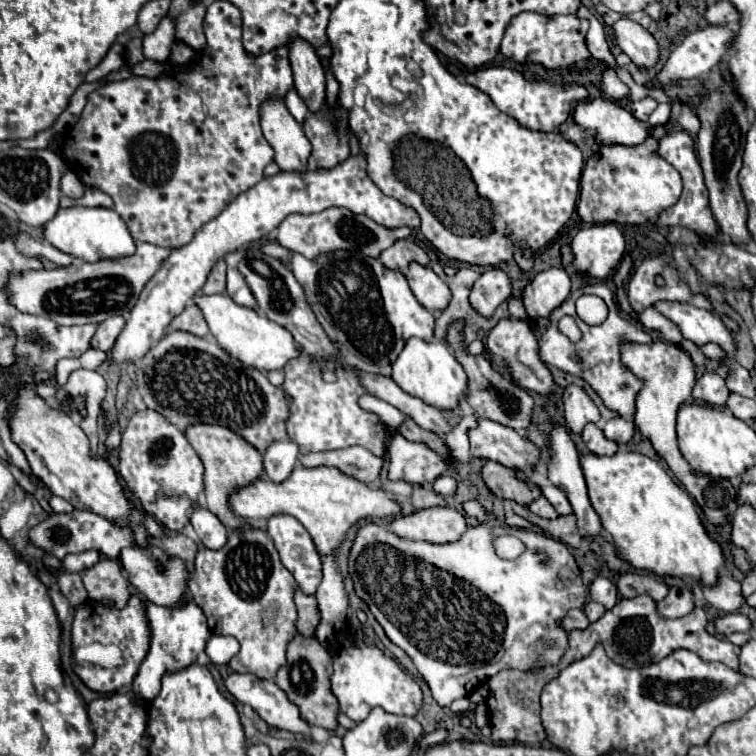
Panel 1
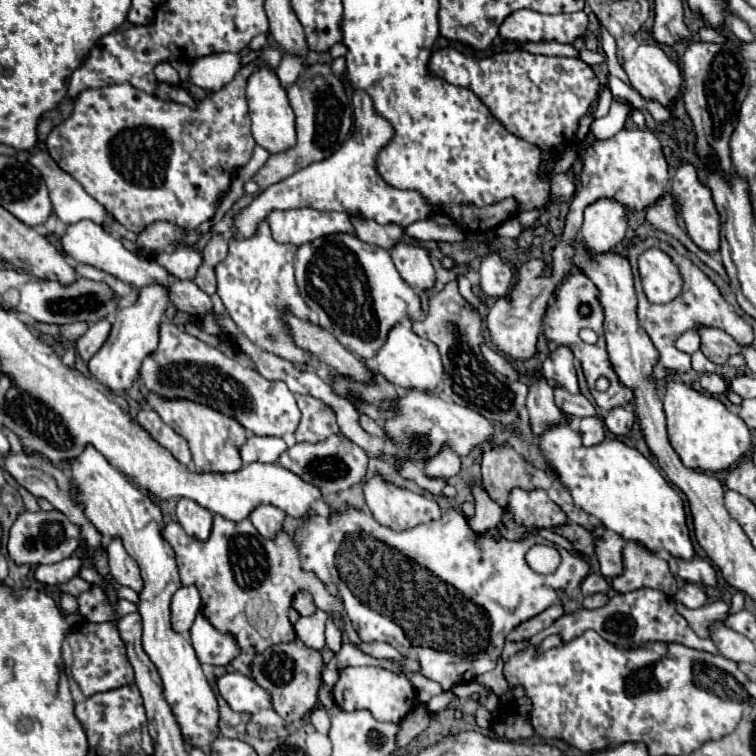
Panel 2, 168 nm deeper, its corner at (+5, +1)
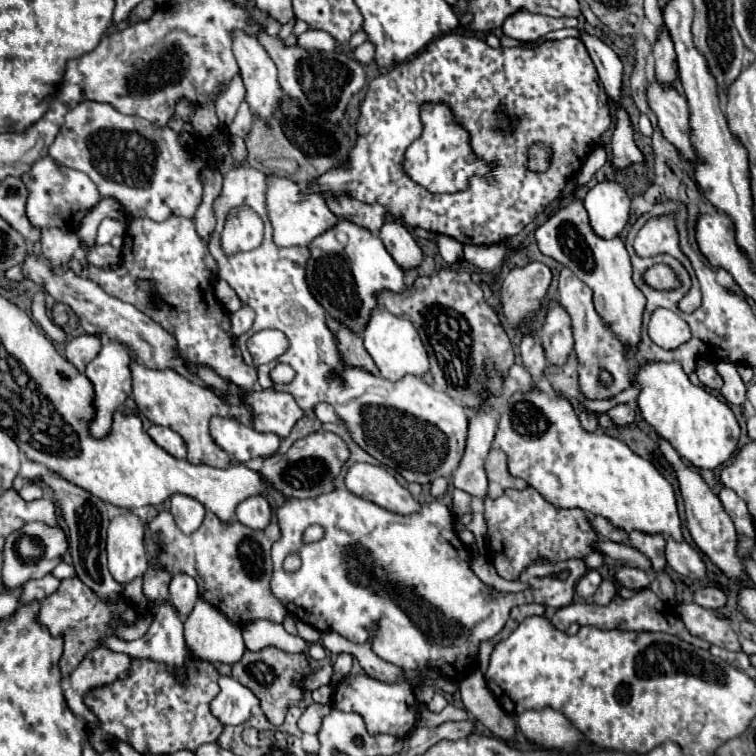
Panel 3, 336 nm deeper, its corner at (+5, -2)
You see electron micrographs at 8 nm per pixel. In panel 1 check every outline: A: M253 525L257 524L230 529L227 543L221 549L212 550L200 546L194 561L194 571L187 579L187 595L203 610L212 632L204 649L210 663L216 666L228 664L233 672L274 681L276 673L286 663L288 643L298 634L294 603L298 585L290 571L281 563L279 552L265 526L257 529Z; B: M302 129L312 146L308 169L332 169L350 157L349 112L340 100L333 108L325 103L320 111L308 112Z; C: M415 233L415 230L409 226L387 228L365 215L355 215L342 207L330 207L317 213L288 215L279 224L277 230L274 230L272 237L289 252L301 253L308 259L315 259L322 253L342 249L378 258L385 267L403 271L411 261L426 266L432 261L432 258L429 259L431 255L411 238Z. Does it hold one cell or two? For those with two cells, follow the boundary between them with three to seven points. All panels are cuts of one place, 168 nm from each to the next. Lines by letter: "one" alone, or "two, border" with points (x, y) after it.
A: two, border (212, 633), (217, 632), (230, 635), (238, 642), (239, 649), (228, 661), (228, 664)
B: one
C: two, border (410, 238), (397, 240), (378, 257)

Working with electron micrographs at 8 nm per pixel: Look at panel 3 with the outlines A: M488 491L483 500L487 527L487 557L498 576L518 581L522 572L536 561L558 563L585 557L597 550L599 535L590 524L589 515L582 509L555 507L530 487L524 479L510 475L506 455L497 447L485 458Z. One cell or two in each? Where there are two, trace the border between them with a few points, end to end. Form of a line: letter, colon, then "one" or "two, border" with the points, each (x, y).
A: two, border (528, 486), (521, 489), (508, 487), (495, 498), (487, 496)

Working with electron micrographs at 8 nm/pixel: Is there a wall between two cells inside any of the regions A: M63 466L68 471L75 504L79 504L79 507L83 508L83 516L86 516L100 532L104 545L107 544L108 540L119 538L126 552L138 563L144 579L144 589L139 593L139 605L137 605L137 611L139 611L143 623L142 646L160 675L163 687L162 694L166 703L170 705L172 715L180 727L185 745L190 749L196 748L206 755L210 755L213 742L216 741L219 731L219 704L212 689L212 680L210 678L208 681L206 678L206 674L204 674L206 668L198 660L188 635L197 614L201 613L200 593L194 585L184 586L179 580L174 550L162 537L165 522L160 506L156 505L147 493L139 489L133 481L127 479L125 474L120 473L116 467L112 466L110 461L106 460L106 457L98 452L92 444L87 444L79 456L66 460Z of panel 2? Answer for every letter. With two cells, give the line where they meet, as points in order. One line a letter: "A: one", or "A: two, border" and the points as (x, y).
A: two, border (182, 586), (171, 596), (170, 624), (176, 632), (187, 634)

